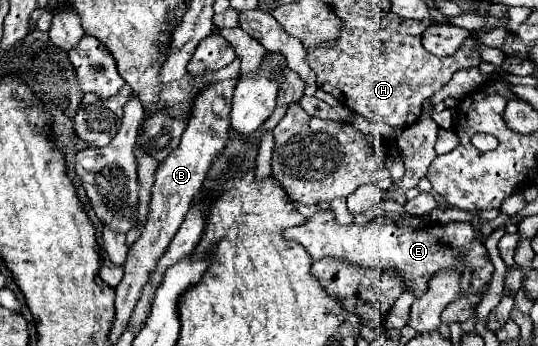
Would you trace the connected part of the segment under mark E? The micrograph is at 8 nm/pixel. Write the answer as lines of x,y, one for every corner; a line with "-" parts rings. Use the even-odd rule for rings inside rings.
330,209
318,211
308,219
308,225
286,229
286,239
298,241
314,261
322,257
340,257
356,265
366,265
374,269
398,269
404,277
404,289
412,287
416,297
428,289
428,277
432,273
454,267
456,255
466,257
466,267
474,267
472,285
466,295
480,291
486,283
490,283
494,265
486,259
486,247
474,241
474,229
468,223
448,223
448,225
428,225
428,229
406,231
400,229
392,219
372,219
366,225
338,225
334,221
334,213

